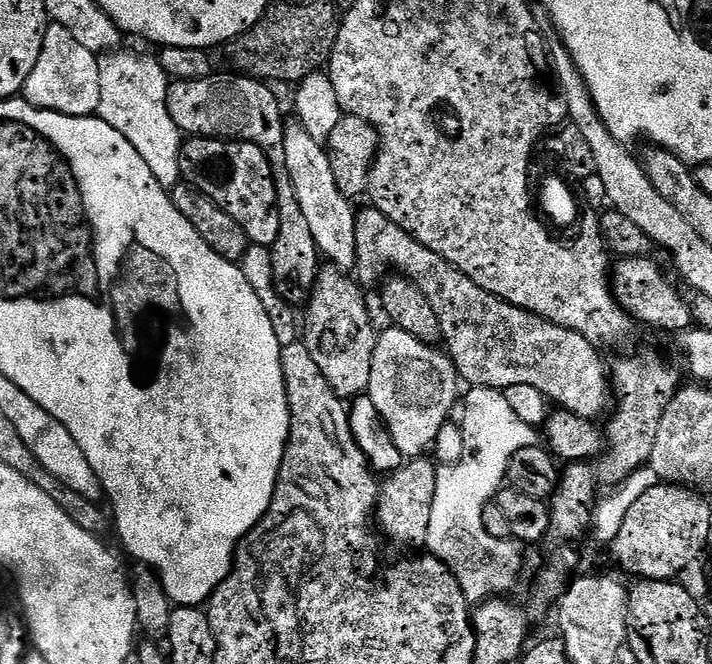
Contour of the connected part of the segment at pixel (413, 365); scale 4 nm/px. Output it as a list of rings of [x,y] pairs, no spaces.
[[[388,326],[385,332],[381,331],[377,335],[370,366],[370,386],[366,394],[374,402],[374,410],[378,410],[378,414],[384,419],[390,438],[394,438],[394,446],[398,446],[404,457],[415,458],[429,451],[427,448],[439,438],[452,407],[455,404],[457,407],[460,388],[462,392],[462,381],[456,375],[456,363],[447,351],[441,350],[435,344],[422,342],[414,338],[414,334],[406,334],[406,330],[395,326]]]

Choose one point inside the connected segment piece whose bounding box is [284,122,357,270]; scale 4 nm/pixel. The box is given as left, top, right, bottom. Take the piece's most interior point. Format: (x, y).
(330, 216)

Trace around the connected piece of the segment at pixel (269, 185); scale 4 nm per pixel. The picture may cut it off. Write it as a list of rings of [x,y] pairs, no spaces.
[[[185,139],[180,149],[180,179],[223,206],[226,214],[242,226],[251,243],[271,248],[278,238],[276,183],[263,148],[239,140]]]

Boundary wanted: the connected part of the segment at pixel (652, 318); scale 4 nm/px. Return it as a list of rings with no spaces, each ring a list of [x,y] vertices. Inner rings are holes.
[[[646,256],[617,259],[610,268],[612,295],[637,325],[649,324],[650,327],[661,328],[664,332],[683,334],[694,324],[690,306],[682,292],[672,285],[671,278],[654,261],[655,259]]]

